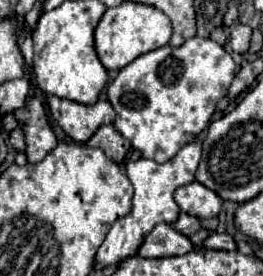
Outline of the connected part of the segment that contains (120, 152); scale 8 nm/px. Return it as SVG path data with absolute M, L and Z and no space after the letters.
M101 125L95 135L87 141L89 147L101 147L105 151L105 155L109 159L113 159L115 163L123 163L129 149L131 149L131 143L113 127L113 125Z

